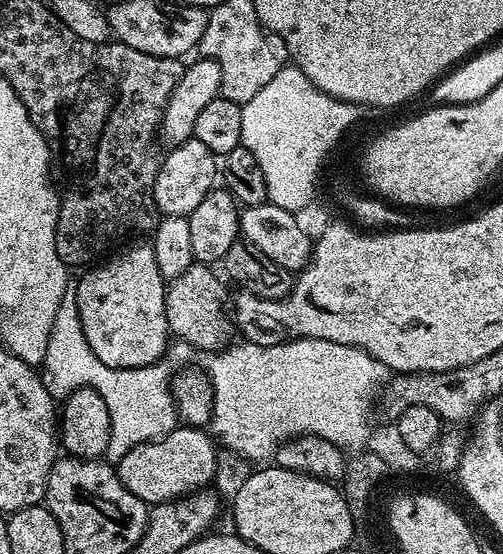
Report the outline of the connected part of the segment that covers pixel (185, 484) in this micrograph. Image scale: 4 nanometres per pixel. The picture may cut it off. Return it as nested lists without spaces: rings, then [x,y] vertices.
[[[176,430],[159,440],[150,440],[125,454],[117,461],[121,482],[133,494],[141,496],[149,506],[164,504],[166,500],[177,500],[208,487],[215,478],[217,444],[207,440],[203,430]]]

